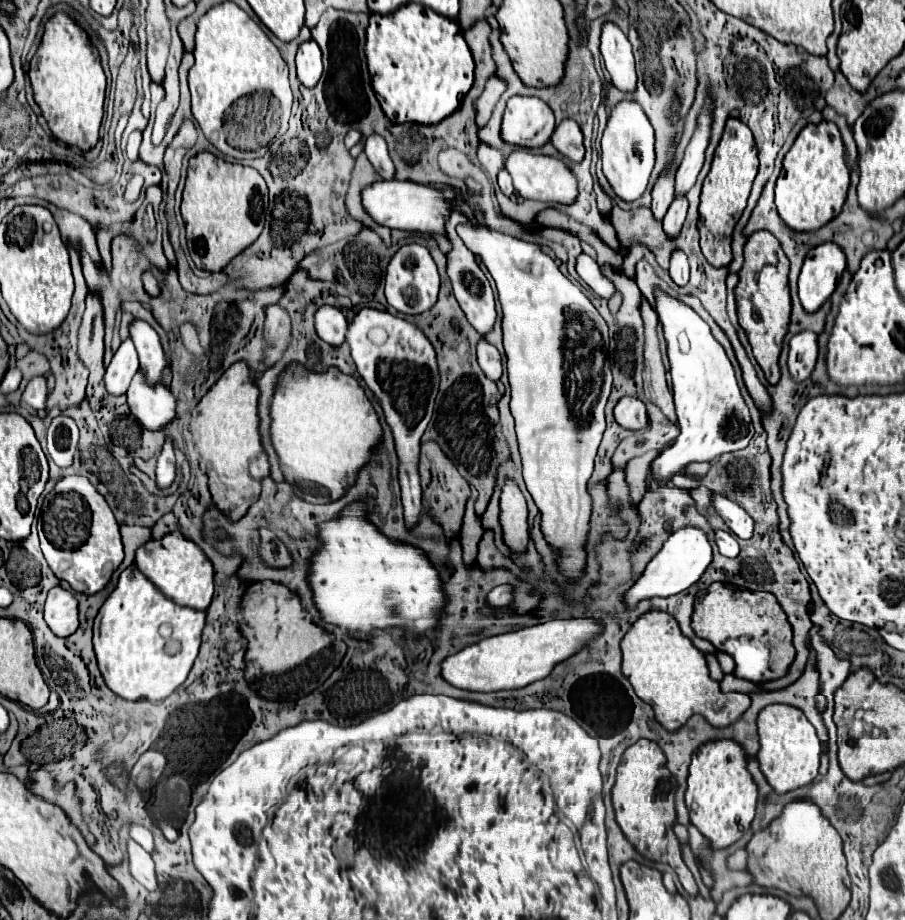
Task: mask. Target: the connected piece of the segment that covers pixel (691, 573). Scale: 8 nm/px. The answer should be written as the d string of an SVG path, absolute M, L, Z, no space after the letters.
M692 526L680 528L664 542L662 550L650 560L640 580L626 592L626 604L632 608L634 604L646 598L654 598L654 596L668 598L668 596L680 594L700 580L700 576L706 572L710 562L712 562L712 544L708 540L708 534Z

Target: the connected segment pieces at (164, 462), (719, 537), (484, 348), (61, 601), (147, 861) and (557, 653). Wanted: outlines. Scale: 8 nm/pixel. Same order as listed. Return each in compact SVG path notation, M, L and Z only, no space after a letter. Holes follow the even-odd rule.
M166 440L162 454L158 456L158 468L156 468L156 486L158 490L166 490L172 486L176 478L176 462L174 462L174 448L172 442Z
M716 530L714 534L716 534L716 544L718 544L718 548L720 548L720 554L722 554L722 556L728 556L728 558L736 558L738 552L740 552L738 540L736 540L732 534L722 532L722 530Z
M480 338L478 346L476 346L476 354L478 354L478 364L486 372L486 376L490 380L498 382L502 376L502 356L496 350L496 346L492 346L490 342Z
M60 586L52 588L46 598L44 620L46 620L48 628L60 638L74 634L78 630L78 628L70 628L70 626L78 626L78 600L74 598L74 594ZM60 620L66 624L60 626L58 624ZM68 622L74 622L74 624L68 624Z
M130 840L128 842L128 856L130 856L130 872L132 872L132 876L142 886L146 886L148 890L156 890L158 888L158 880L156 880L154 860L152 860L150 852L146 852L140 844Z
M592 618L550 620L546 624L522 628L518 632L482 638L480 642L470 644L460 652L448 656L442 662L442 678L456 688L472 692L524 688L536 680L546 678L558 662L566 660L570 654L576 654L582 646L588 644L592 636L602 632L602 628L604 626Z

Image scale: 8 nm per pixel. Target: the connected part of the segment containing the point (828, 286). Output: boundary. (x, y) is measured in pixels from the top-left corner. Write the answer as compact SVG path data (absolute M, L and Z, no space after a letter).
M826 242L808 252L798 278L798 294L806 312L816 312L832 296L838 272L844 268L846 256L838 244Z

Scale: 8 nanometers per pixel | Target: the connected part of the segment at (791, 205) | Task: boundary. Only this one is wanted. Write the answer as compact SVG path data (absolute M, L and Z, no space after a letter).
M834 122L808 124L784 156L784 172L776 182L776 208L794 230L818 230L836 218L846 202L850 174L844 160L844 140Z

